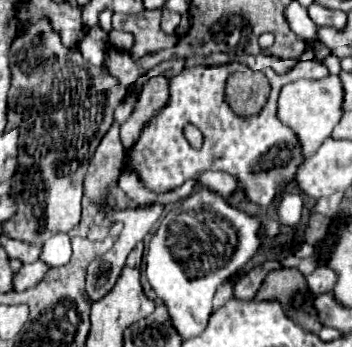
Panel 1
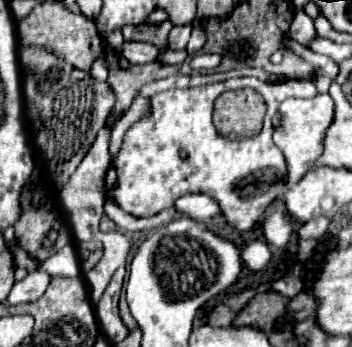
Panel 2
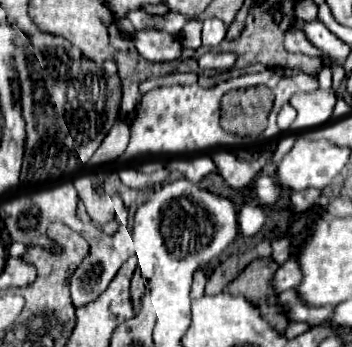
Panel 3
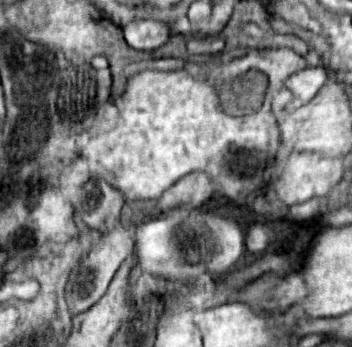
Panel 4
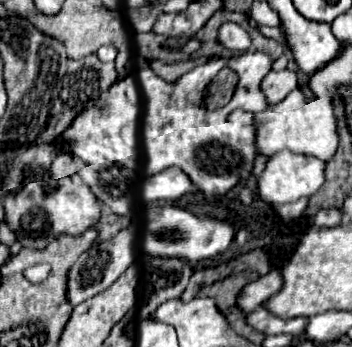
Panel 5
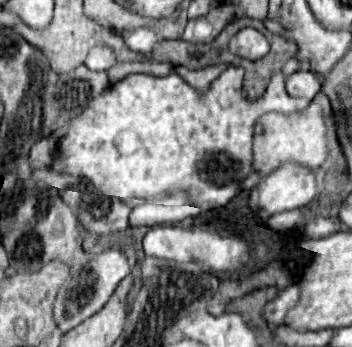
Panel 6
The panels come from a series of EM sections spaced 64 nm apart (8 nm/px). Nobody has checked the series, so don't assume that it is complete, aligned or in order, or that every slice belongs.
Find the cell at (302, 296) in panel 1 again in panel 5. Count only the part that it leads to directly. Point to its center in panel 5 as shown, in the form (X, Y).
(225, 292)

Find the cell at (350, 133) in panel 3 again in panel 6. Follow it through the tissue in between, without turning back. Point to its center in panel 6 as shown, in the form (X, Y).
(279, 140)

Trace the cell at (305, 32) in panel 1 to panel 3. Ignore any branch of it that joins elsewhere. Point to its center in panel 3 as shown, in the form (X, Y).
(306, 9)

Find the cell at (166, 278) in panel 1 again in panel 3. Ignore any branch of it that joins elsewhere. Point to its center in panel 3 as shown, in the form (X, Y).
(177, 231)

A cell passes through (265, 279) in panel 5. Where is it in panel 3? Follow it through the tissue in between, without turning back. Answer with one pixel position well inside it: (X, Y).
(287, 276)

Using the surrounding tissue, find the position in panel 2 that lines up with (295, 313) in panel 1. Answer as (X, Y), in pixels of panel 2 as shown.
(283, 336)

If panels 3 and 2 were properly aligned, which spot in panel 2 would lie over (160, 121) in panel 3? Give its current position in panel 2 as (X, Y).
(147, 123)

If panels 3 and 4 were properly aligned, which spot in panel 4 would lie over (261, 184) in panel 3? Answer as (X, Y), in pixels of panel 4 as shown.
(268, 200)

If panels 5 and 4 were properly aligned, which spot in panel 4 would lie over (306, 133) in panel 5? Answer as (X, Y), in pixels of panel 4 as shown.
(314, 135)

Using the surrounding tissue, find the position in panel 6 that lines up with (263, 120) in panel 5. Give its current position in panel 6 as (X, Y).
(271, 129)

